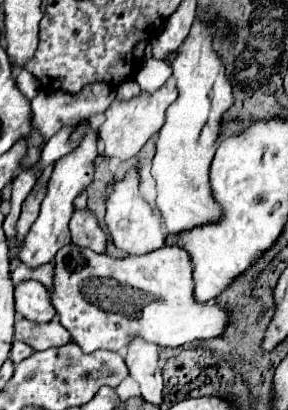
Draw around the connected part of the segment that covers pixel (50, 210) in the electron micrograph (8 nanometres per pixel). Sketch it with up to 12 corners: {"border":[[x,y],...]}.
{"border":[[96,130],[80,146],[60,158],[40,216],[20,248],[38,268],[70,244],[74,198],[94,176]]}

